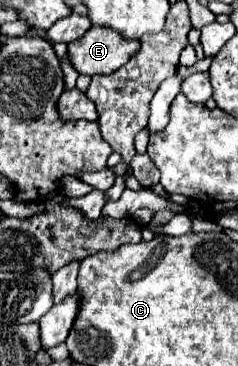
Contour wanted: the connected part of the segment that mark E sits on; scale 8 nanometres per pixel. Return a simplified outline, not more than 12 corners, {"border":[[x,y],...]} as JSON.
{"border":[[92,26],[68,44],[78,74],[112,74],[140,42]]}

